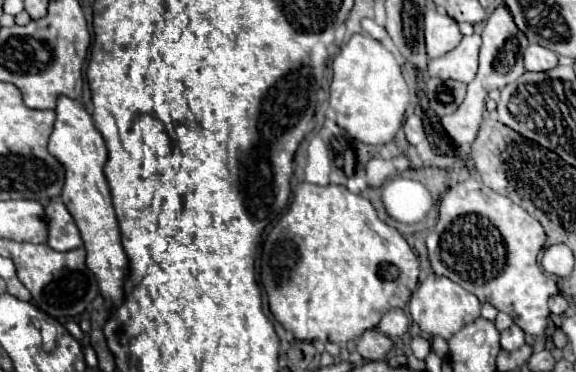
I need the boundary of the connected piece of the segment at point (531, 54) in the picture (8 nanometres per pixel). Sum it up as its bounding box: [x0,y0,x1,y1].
[524,44,558,72]

